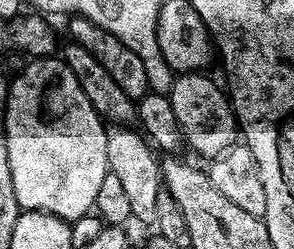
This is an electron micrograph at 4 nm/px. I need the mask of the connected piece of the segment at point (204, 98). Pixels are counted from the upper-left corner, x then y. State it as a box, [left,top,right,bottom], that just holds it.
[167,72,239,158]

